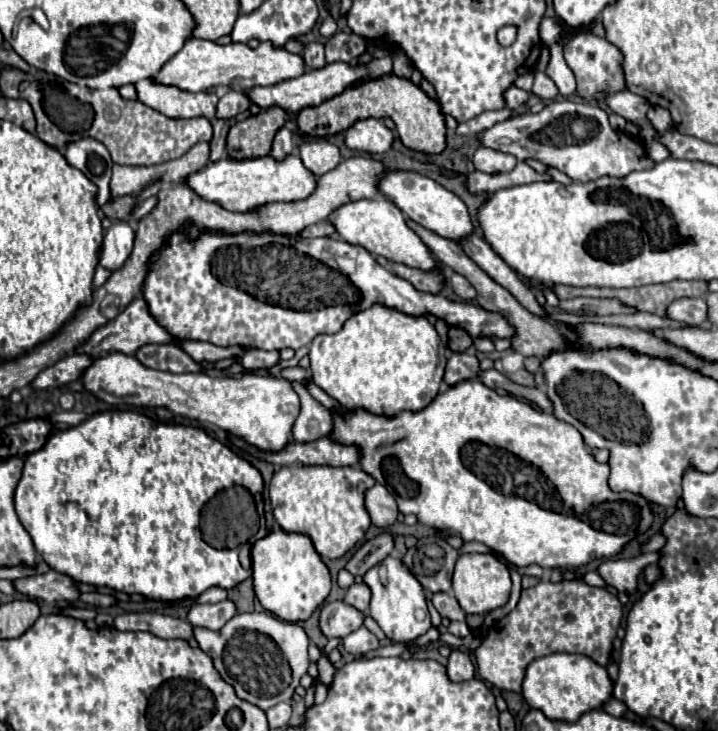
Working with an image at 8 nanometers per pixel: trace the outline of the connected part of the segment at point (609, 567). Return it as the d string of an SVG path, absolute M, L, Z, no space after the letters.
M647 553L637 559L609 559L601 563L599 573L607 585L623 593L637 593L637 577L641 567L659 560L659 553Z

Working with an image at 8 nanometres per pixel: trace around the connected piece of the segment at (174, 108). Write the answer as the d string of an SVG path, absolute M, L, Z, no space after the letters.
M151 79L135 83L139 101L149 105L171 119L193 119L193 117L215 117L215 105L199 105L199 101L218 101L215 93L207 91L187 93L167 85L151 85Z

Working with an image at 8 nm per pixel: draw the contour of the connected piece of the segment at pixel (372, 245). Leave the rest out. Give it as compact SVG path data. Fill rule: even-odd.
M371 197L345 203L337 207L327 217L327 221L335 227L335 231L343 241L359 245L373 255L383 255L393 263L405 263L409 267L419 267L419 269L437 267L437 261L431 257L431 253L427 253L423 241L419 241L419 237L415 237L415 233L407 229L403 213L399 213L399 209L395 209L395 205L391 205L391 201L387 201L385 197Z

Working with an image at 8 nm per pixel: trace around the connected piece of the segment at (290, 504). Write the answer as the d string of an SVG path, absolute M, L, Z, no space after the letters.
M287 465L281 467L269 485L269 497L273 507L273 517L277 525L287 533L307 535L315 547L315 551L325 559L339 559L347 551L351 551L367 533L371 519L365 509L365 491L375 485L375 479L365 473L361 467L309 467L309 465Z

